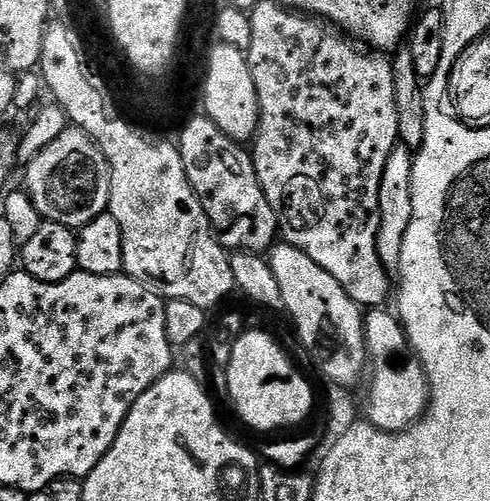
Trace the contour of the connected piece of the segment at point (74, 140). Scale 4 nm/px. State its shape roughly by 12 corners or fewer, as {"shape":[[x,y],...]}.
{"shape":[[68,128],[25,163],[45,221],[81,228],[107,213],[110,165]]}

